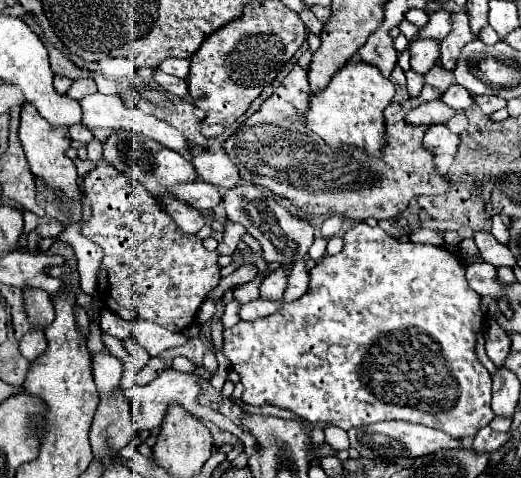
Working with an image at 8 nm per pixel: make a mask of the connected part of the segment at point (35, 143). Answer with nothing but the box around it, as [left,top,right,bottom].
[18,104,82,204]

